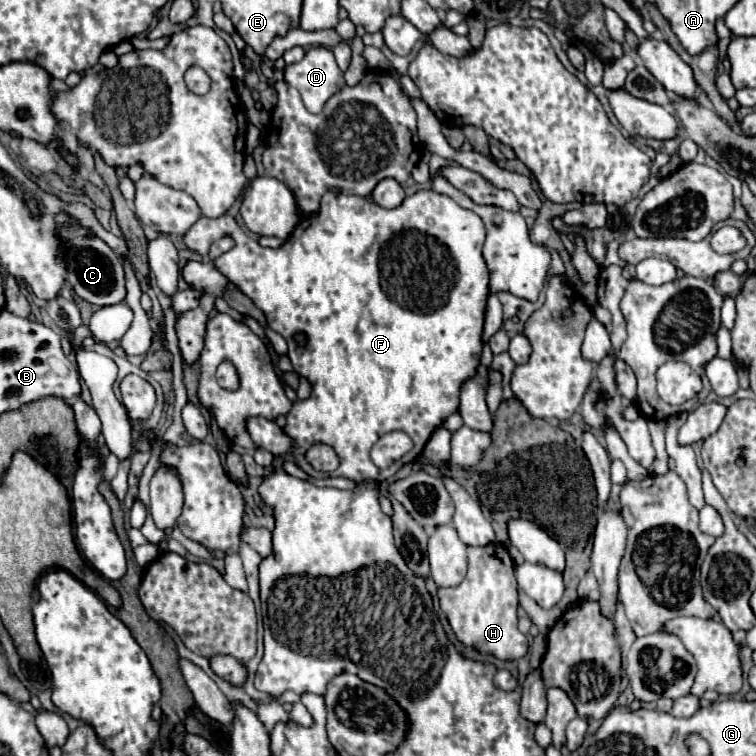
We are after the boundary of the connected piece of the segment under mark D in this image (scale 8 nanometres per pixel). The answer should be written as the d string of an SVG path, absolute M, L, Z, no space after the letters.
M313 46L301 62L285 68L285 82L299 90L305 108L313 114L321 112L325 102L341 90L341 70L329 48Z

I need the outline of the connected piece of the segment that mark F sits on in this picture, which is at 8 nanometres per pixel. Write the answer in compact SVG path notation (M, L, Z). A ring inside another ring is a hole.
M329 190L323 200L321 200L321 210L317 216L311 216L309 218L309 228L305 230L305 234L291 234L285 244L281 248L261 248L257 244L257 240L249 238L241 228L239 224L235 222L233 216L229 214L223 214L219 218L205 218L201 216L197 220L197 224L193 224L193 228L183 236L183 242L187 244L189 250L205 256L209 252L209 246L223 238L223 236L233 236L235 240L235 246L225 252L223 256L215 258L215 268L229 280L233 282L267 318L267 326L275 332L279 332L287 344L289 344L289 358L293 362L293 370L301 376L305 376L309 382L311 382L311 396L309 400L303 400L303 402L295 402L293 408L287 412L287 424L283 428L283 432L291 438L293 446L289 450L289 454L295 458L297 466L311 478L325 478L325 476L343 476L343 478L349 478L353 482L359 482L359 480L367 480L367 478L373 478L373 480L387 480L389 476L393 476L403 464L407 462L413 462L421 450L425 448L429 436L433 434L435 428L439 428L447 416L455 414L459 410L459 392L461 392L461 386L473 378L477 374L477 368L479 368L479 362L481 362L481 346L483 346L483 340L481 340L481 334L483 334L483 318L485 318L485 306L487 306L487 296L489 296L489 270L487 270L487 264L481 256L481 246L483 246L483 240L485 240L485 224L483 220L467 210L467 208L461 208L455 200L451 200L449 196L443 196L443 194L437 194L433 190L419 190L415 192L413 196L407 196L403 200L401 206L393 208L393 210L385 210L385 208L379 208L375 206L373 202L369 202L367 198L359 198L359 196L347 196L347 194L341 194L341 192L335 192L335 190ZM295 332L305 332L307 334L307 344L301 348L293 342L293 334ZM393 430L401 430L401 432L407 432L415 446L413 450L409 450L399 462L391 464L387 470L381 470L377 468L375 464L371 464L371 458L369 458L369 452L373 448L373 444L387 432L393 432ZM313 444L327 444L331 446L337 456L339 456L339 468L335 472L315 472L307 460L305 460L305 452L313 446Z

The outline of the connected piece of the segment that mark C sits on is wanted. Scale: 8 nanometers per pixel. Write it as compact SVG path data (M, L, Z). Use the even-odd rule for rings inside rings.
M59 212L55 216L55 232L65 252L65 268L67 268L65 284L89 304L99 304L99 306L123 304L127 288L125 288L125 272L123 272L121 256L117 256L87 226L75 222L67 212Z

